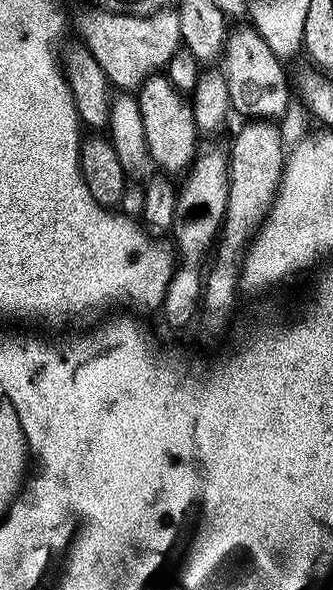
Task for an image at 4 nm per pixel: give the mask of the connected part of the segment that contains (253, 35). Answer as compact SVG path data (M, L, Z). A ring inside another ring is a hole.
M245 26L245 28L234 27L227 33L227 40L224 43L222 55L222 69L229 87L229 102L233 113L241 112L244 118L255 120L279 121L279 116L284 116L288 112L288 92L290 96L290 76L284 73L285 61L276 57L274 50L266 46L262 34L258 34L255 28Z

